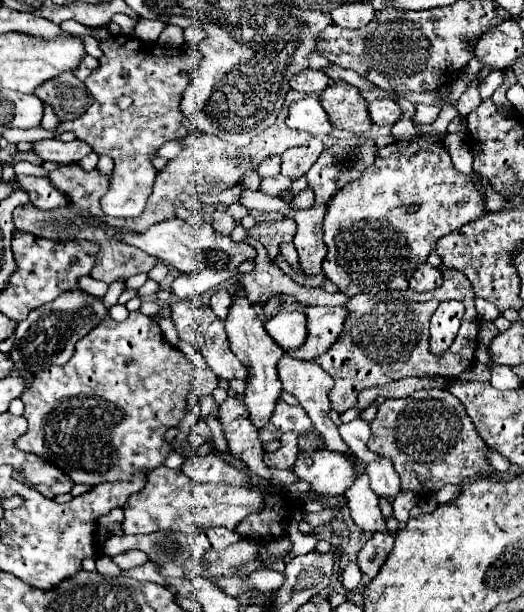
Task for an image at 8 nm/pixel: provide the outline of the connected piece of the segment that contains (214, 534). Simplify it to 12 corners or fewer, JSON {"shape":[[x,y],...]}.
{"shape":[[208,528],[204,536],[216,550],[240,540],[226,528]]}

